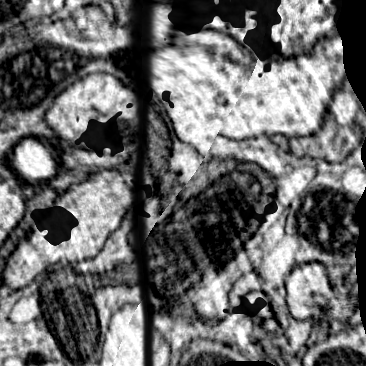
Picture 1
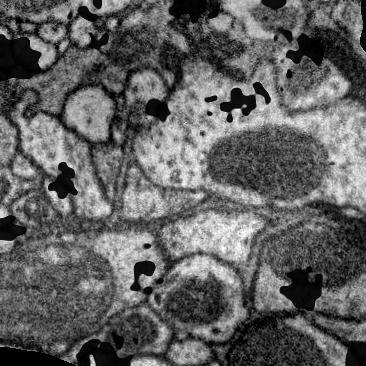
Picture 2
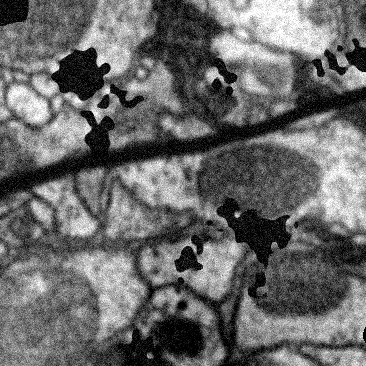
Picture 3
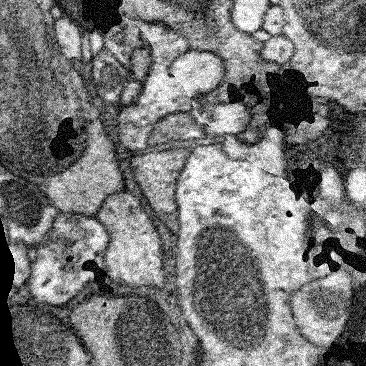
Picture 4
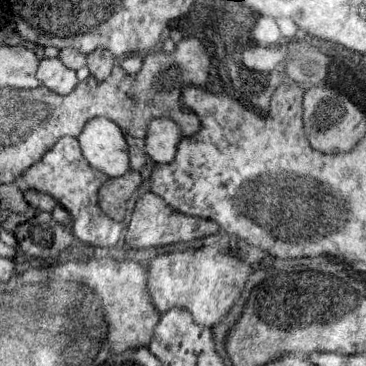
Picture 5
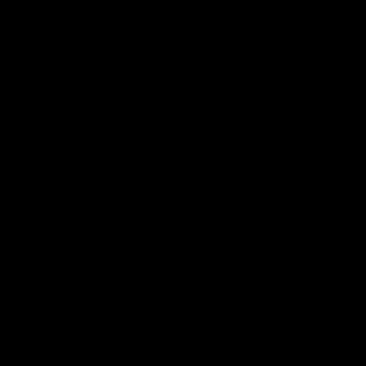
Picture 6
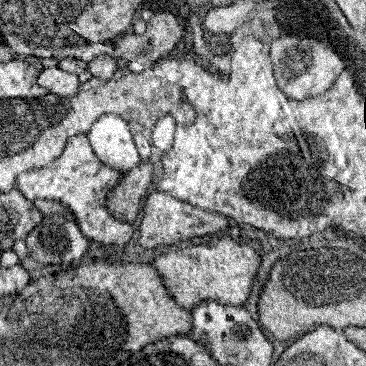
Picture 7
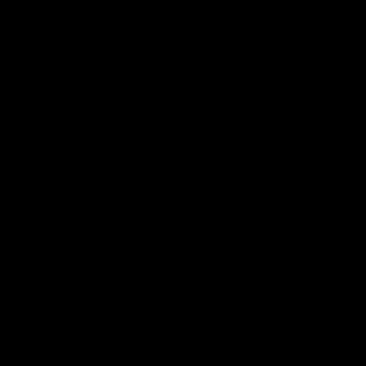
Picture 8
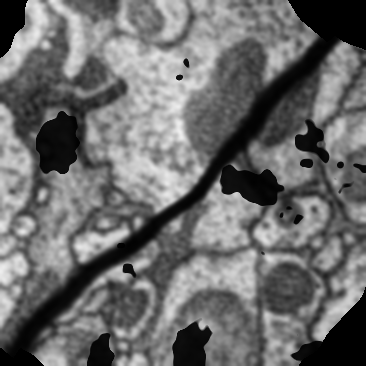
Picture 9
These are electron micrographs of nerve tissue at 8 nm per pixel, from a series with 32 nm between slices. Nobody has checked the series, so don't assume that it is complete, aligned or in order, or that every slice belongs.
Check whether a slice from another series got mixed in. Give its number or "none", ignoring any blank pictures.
1

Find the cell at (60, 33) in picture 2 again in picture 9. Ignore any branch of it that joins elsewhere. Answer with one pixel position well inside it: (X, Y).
(2, 247)

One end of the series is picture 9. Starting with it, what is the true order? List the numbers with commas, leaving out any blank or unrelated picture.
9, 7, 5, 4, 3, 2

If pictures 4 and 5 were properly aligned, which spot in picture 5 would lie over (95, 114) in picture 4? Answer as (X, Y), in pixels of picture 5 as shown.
(70, 264)

